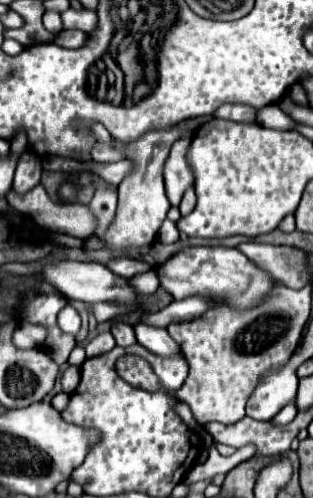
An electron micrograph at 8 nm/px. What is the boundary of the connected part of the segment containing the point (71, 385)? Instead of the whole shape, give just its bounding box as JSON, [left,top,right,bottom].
[61,365,79,393]

